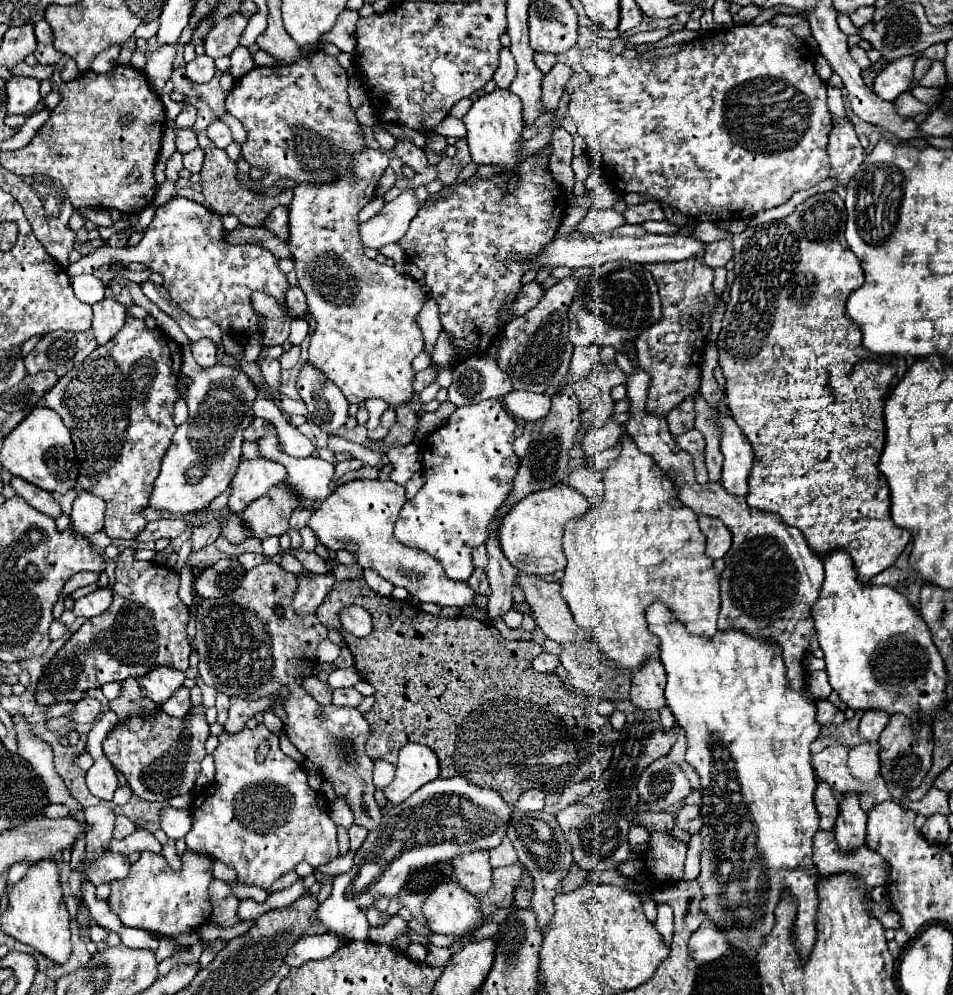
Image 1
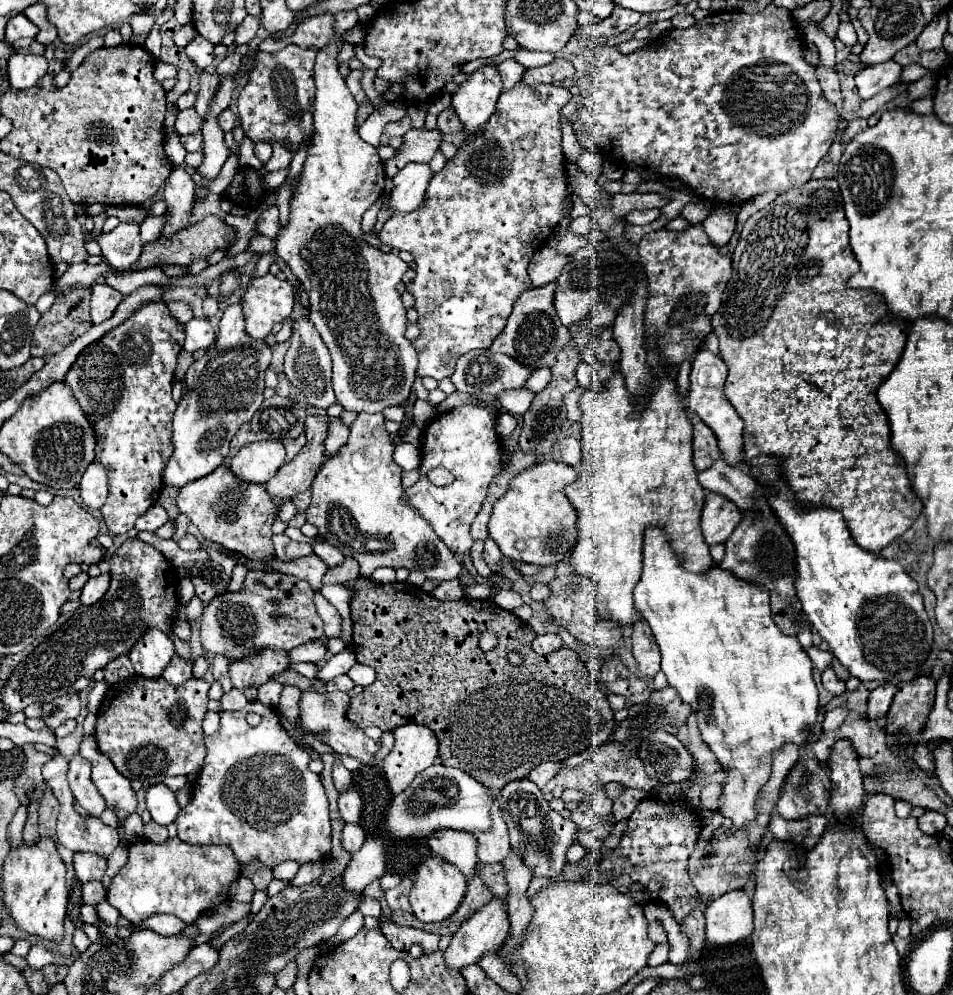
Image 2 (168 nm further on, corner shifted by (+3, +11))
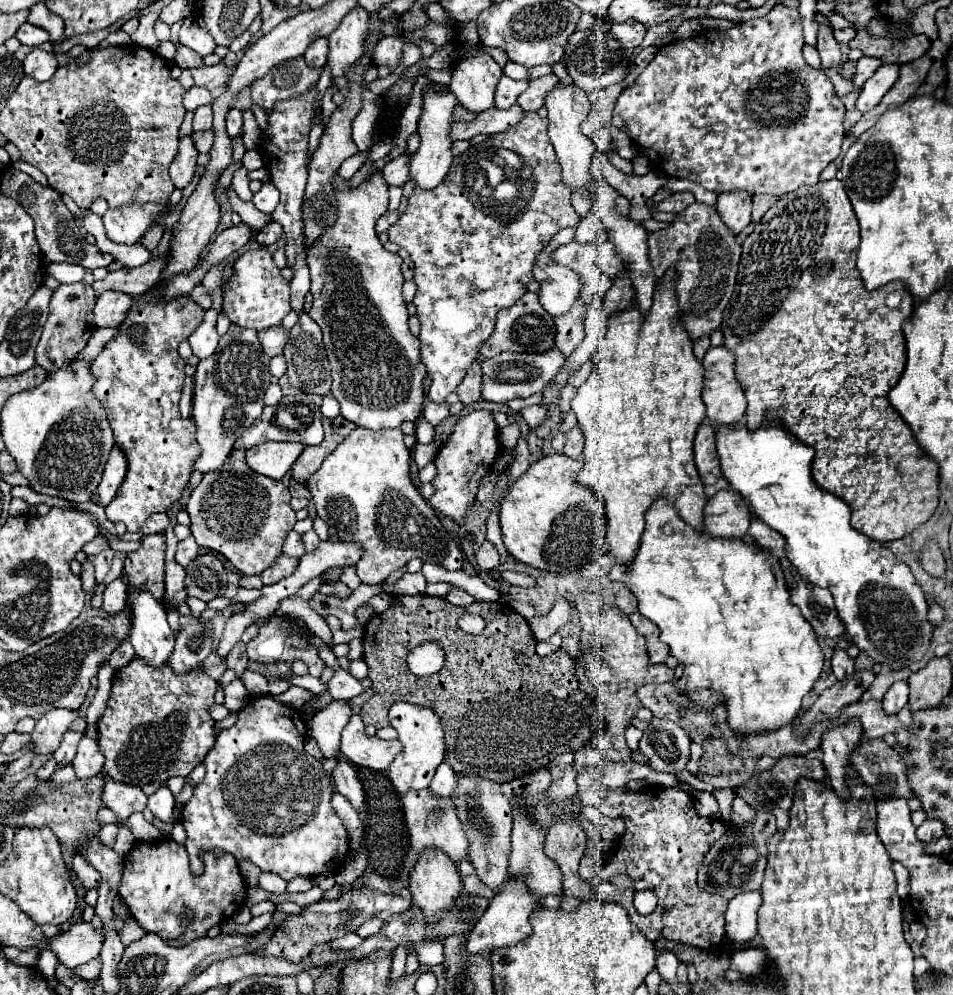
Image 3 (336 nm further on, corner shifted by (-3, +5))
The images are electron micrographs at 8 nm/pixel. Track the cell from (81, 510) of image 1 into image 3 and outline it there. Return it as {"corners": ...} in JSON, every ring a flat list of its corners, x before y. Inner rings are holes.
{"corners":[[114,447,110,451,110,457,108,457,108,463,104,469,104,477,102,477,98,491,96,491,96,501,102,507,106,507,114,499,124,477,126,477,126,455,122,453,120,447]]}

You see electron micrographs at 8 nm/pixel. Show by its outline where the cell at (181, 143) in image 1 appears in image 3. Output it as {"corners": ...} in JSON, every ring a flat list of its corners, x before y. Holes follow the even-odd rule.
{"corners":[[202,105,194,113,194,131,202,131,202,129,212,129,212,107,210,105]]}

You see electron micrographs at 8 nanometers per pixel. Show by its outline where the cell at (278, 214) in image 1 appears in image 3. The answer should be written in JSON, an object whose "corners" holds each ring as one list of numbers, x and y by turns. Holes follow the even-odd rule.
{"corners":[[272,221,272,223,268,223,264,229,258,231,256,241,258,241,260,245,268,247,268,245,274,245,274,243,280,239,280,235,282,235,282,227,280,227,280,223]]}

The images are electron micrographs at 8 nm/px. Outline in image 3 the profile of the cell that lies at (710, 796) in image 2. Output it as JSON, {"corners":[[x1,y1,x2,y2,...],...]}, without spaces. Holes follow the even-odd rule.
{"corners":[[736,797,734,799,734,805,732,805,732,823,736,827,742,827,742,823,750,823,754,819,754,811,744,803,744,799]]}

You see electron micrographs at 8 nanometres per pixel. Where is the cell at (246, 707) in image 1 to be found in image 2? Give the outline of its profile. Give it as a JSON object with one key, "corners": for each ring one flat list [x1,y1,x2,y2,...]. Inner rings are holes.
{"corners":[[262,653,260,657,252,657,252,661,236,661,230,665,232,687,240,691,260,687,284,669,288,669,288,653]]}

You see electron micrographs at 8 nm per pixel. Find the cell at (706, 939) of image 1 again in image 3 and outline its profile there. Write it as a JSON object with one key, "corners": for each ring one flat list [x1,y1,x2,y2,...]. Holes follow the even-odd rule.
{"corners":[[760,891,738,893,726,909,726,937,734,943,748,945,758,933,758,907,762,903]]}

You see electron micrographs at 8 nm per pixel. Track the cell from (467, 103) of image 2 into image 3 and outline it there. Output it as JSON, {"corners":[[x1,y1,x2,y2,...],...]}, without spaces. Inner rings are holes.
{"corners":[[476,53,454,65,450,91,462,107,482,113,494,107,494,91,500,77,502,67,488,53]]}

